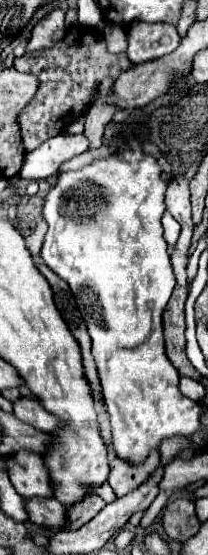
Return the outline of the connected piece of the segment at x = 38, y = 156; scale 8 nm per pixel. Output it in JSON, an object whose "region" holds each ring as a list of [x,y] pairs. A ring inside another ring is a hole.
{"region":[[[58,134],[56,138],[46,140],[42,146],[38,146],[34,152],[26,154],[24,166],[20,170],[20,176],[24,180],[42,180],[58,172],[60,164],[86,152],[90,146],[86,134]]]}

